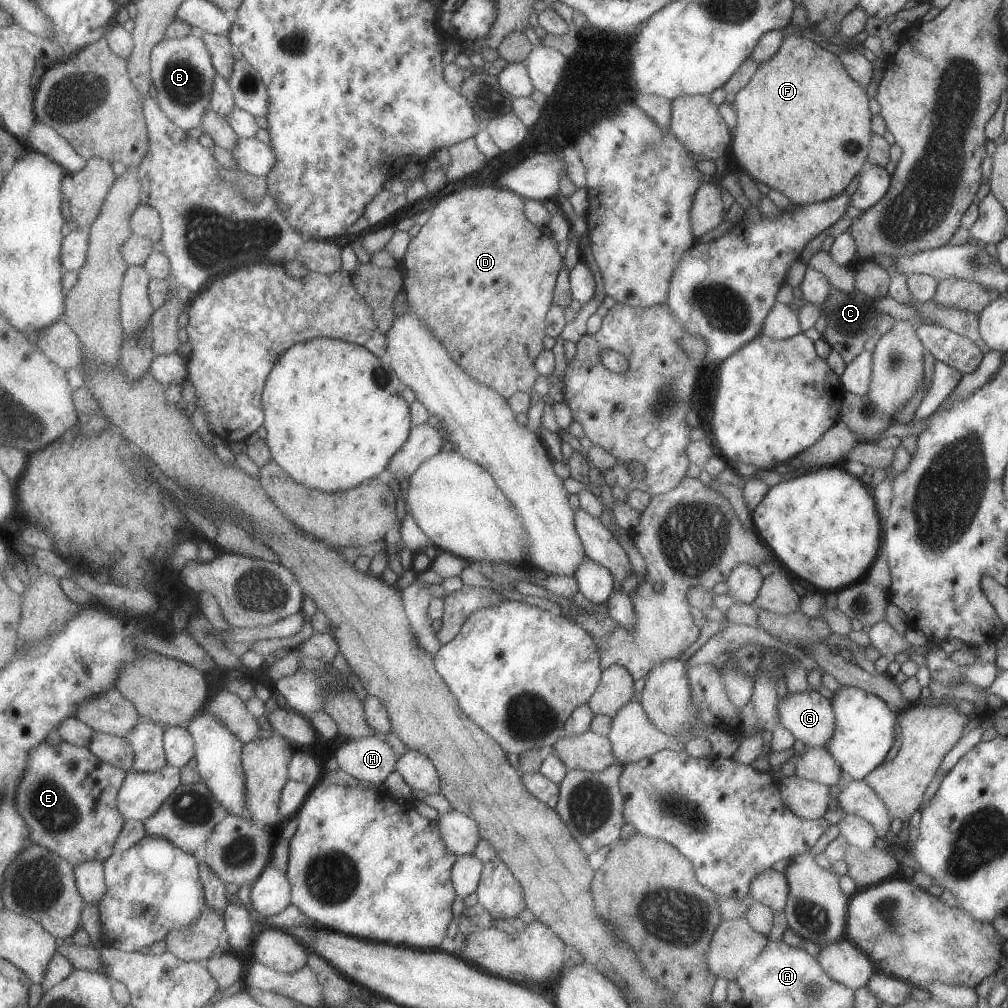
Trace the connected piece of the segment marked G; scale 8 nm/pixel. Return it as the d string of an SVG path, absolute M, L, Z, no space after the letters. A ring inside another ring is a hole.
M809 687L801 692L788 691L783 698L777 698L775 714L778 714L779 724L793 734L794 740L803 742L806 748L825 749L835 728L835 717L829 699Z

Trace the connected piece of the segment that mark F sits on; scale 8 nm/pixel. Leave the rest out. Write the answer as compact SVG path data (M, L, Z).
M799 34L784 36L775 54L755 69L747 86L730 97L736 114L731 149L739 166L754 181L778 190L793 205L835 198L867 166L873 114L864 89L848 76L836 54Z

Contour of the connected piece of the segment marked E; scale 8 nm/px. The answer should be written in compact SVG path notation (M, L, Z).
M46 741L30 752L30 762L18 790L19 814L29 823L31 841L47 847L51 852L65 858L75 868L83 862L101 860L105 862L114 853L115 842L119 840L127 819L119 810L119 792L128 773L98 755L89 747L75 746L67 741L49 744Z

